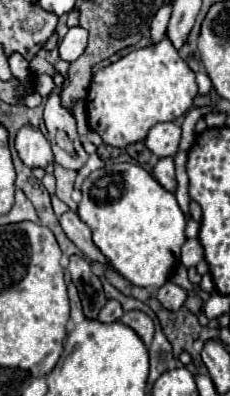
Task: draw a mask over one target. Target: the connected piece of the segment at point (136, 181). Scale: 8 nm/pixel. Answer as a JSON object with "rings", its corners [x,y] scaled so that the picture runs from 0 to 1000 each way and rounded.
{"rings":[[[539,409],[400,434],[357,470],[339,540],[400,581],[409,616],[522,697],[626,727],[696,727],[730,707],[783,652],[783,626],[809,611],[809,551],[765,495],[722,485],[617,419]]]}

